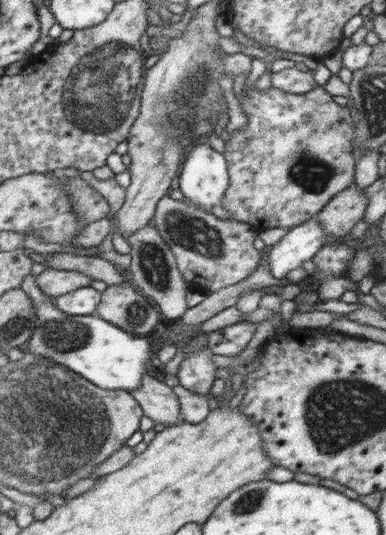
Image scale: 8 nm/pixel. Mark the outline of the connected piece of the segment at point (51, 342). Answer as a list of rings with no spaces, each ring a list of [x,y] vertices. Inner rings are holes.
[[[29,275],[23,281],[22,288],[33,299],[37,309],[37,320],[33,335],[29,339],[28,350],[35,356],[42,356],[83,375],[96,386],[108,390],[139,389],[142,385],[145,361],[149,353],[149,345],[143,336],[133,337],[123,328],[101,318],[99,315],[73,315],[61,310],[55,298],[47,295],[37,285],[36,276]]]

